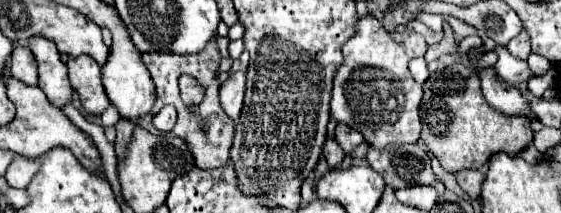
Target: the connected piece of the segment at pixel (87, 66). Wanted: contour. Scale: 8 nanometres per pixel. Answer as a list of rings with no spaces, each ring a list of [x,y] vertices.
[[[76,56],[68,60],[68,76],[72,88],[80,94],[80,102],[86,112],[102,114],[110,102],[102,86],[100,66],[90,56]]]

